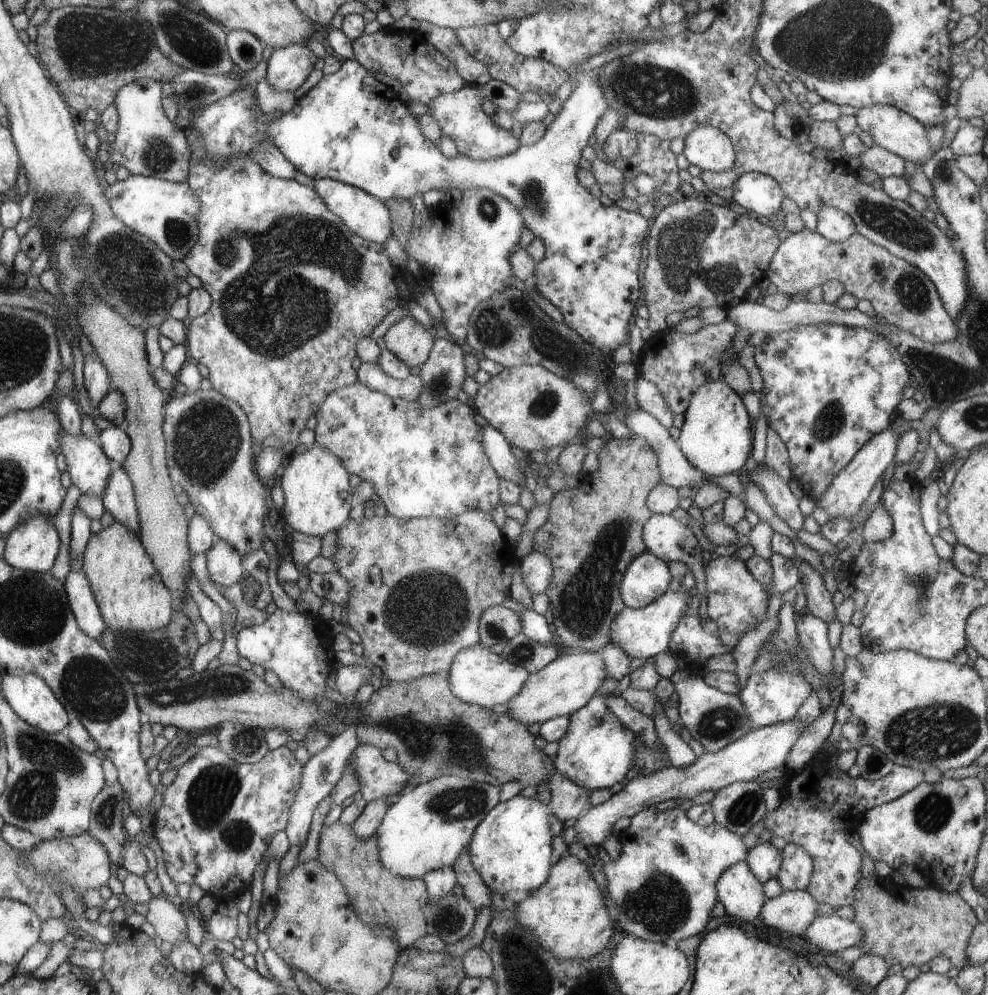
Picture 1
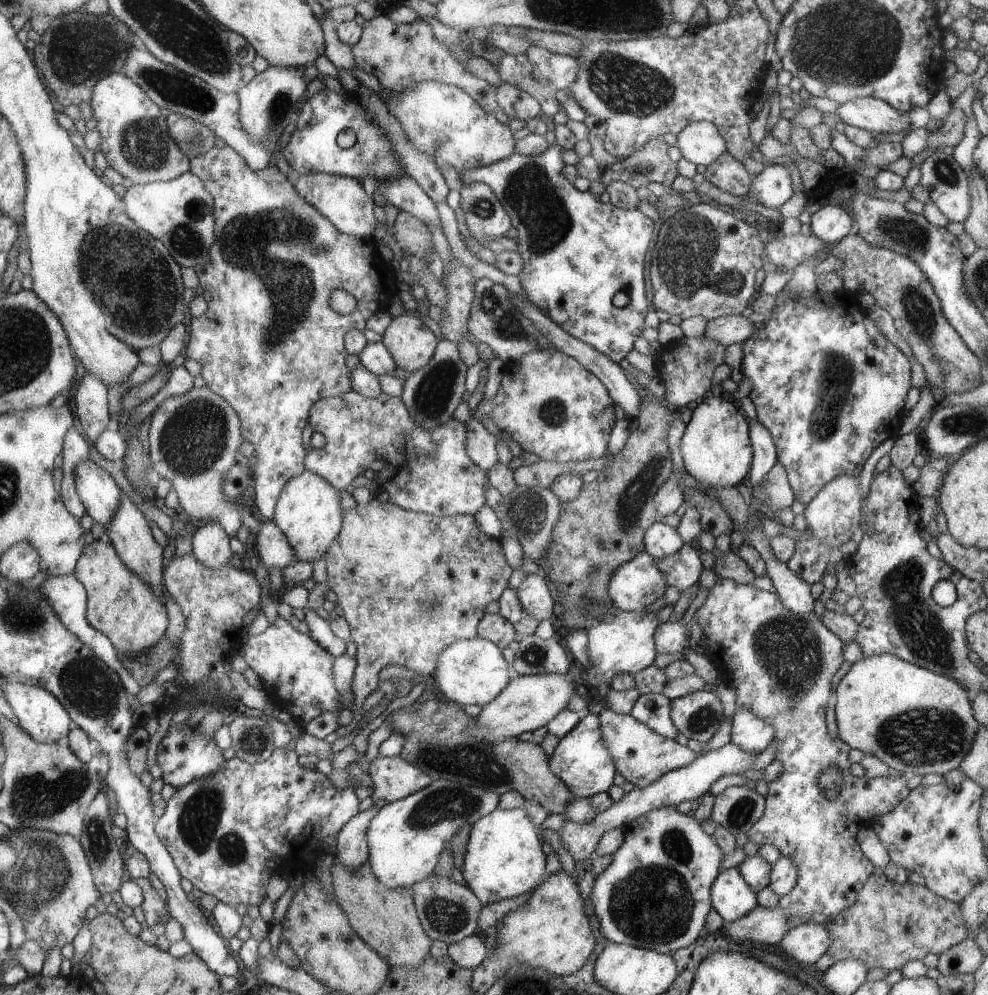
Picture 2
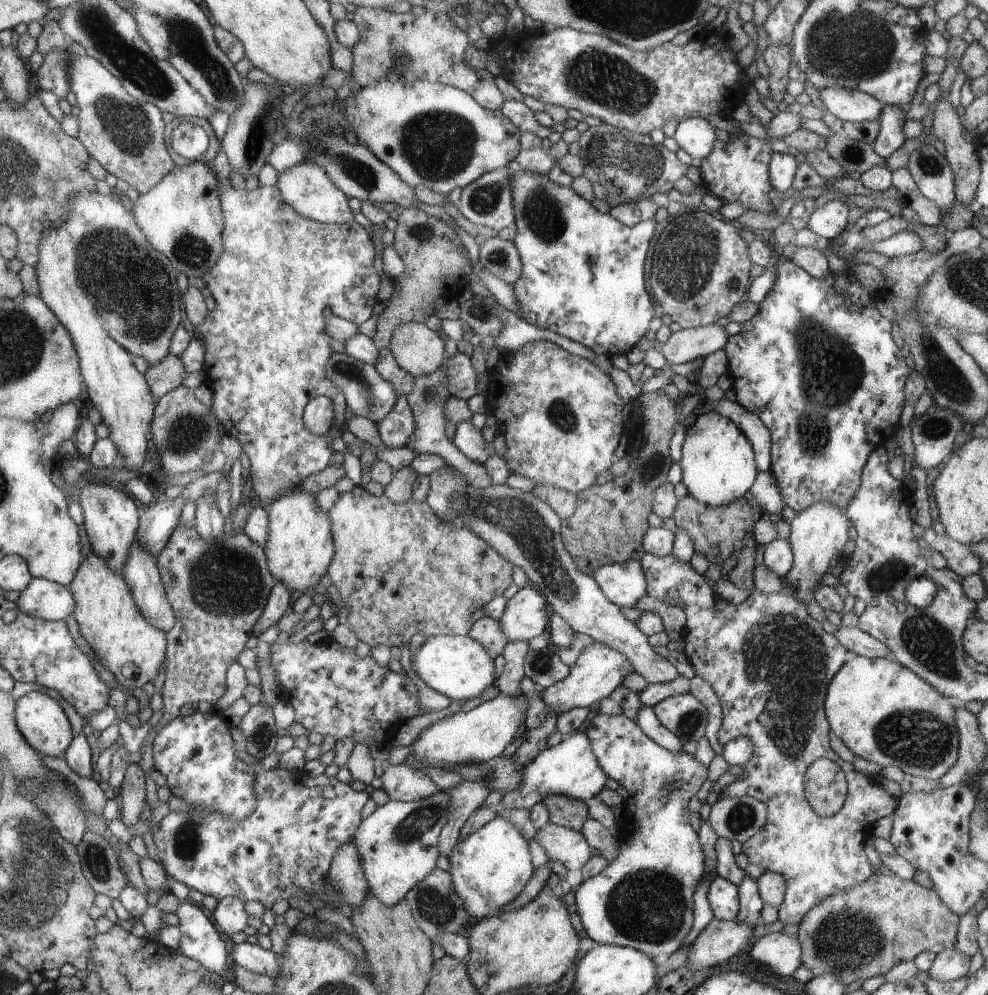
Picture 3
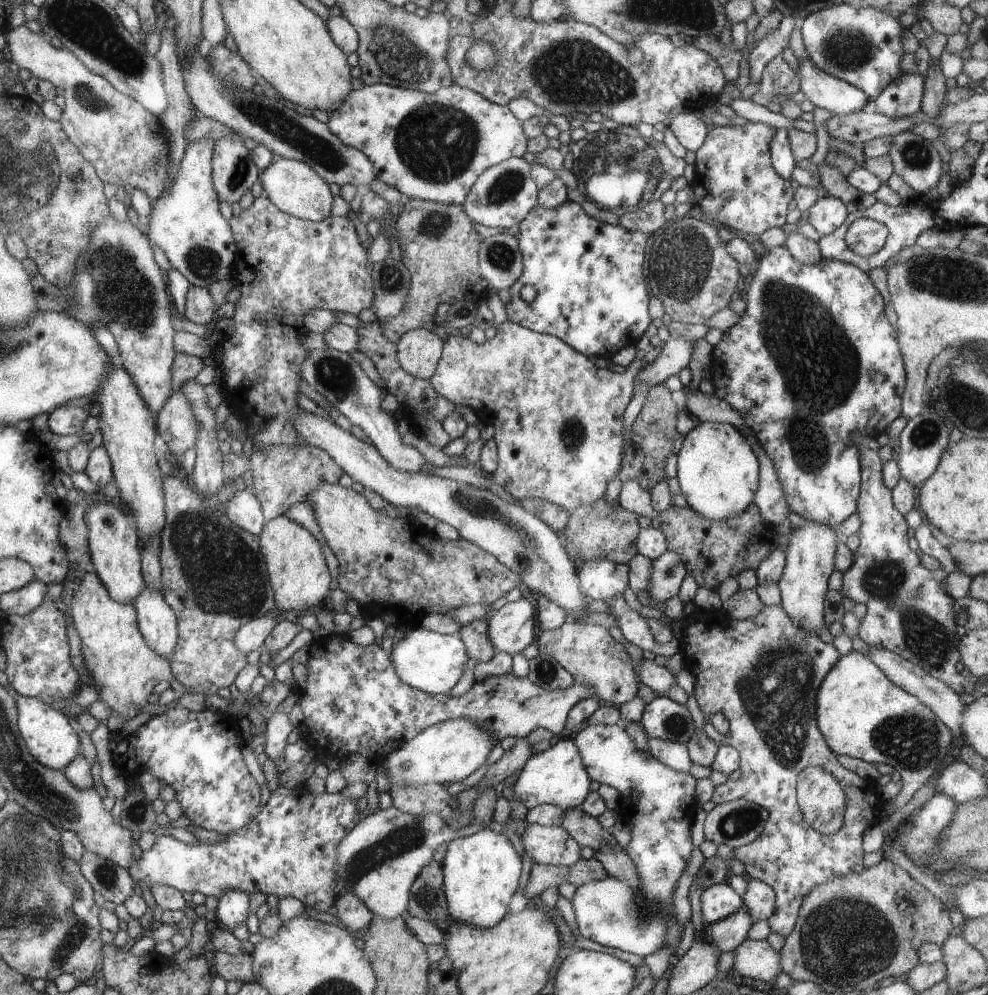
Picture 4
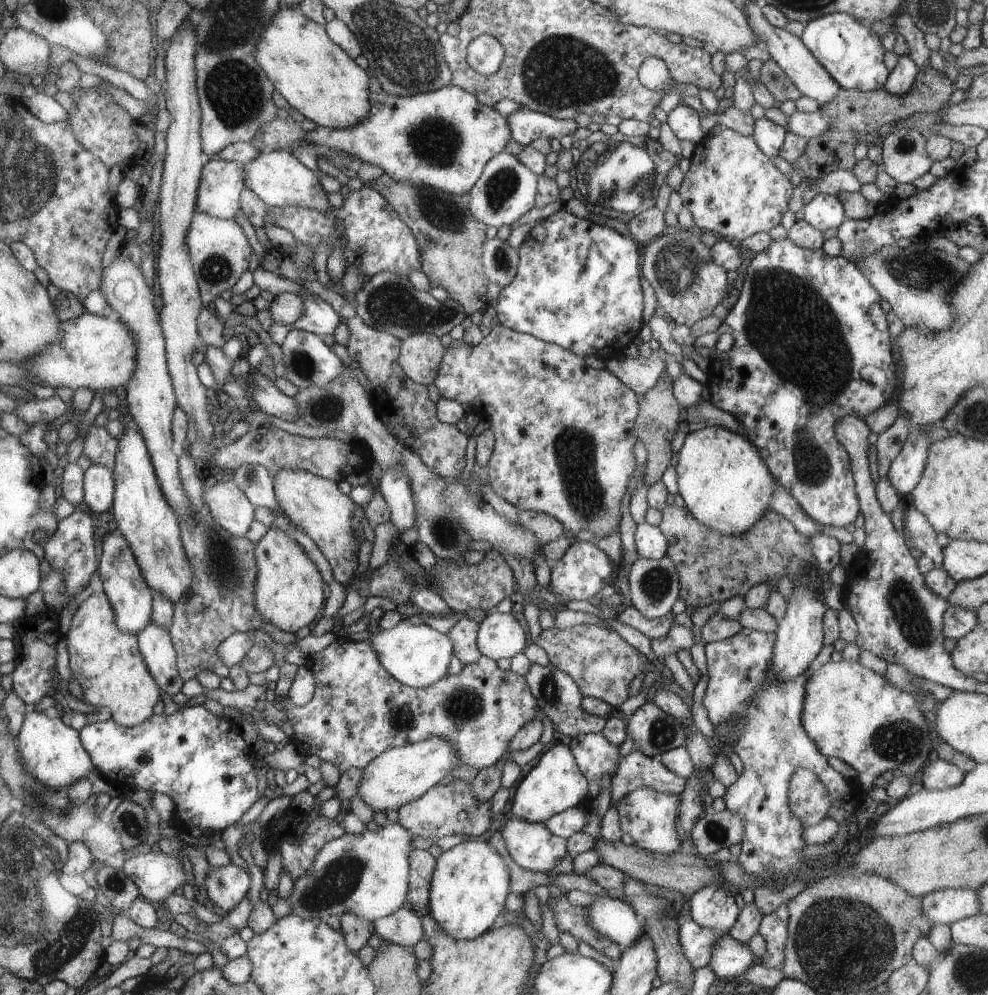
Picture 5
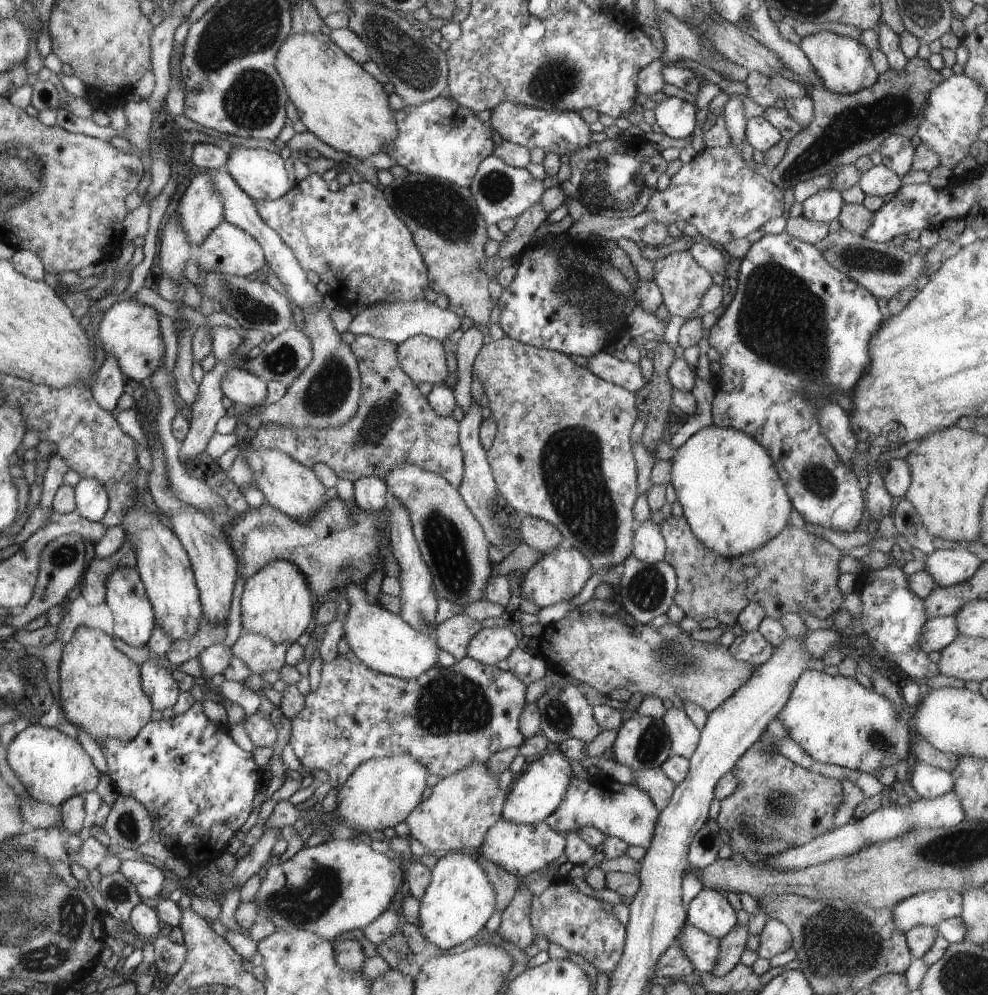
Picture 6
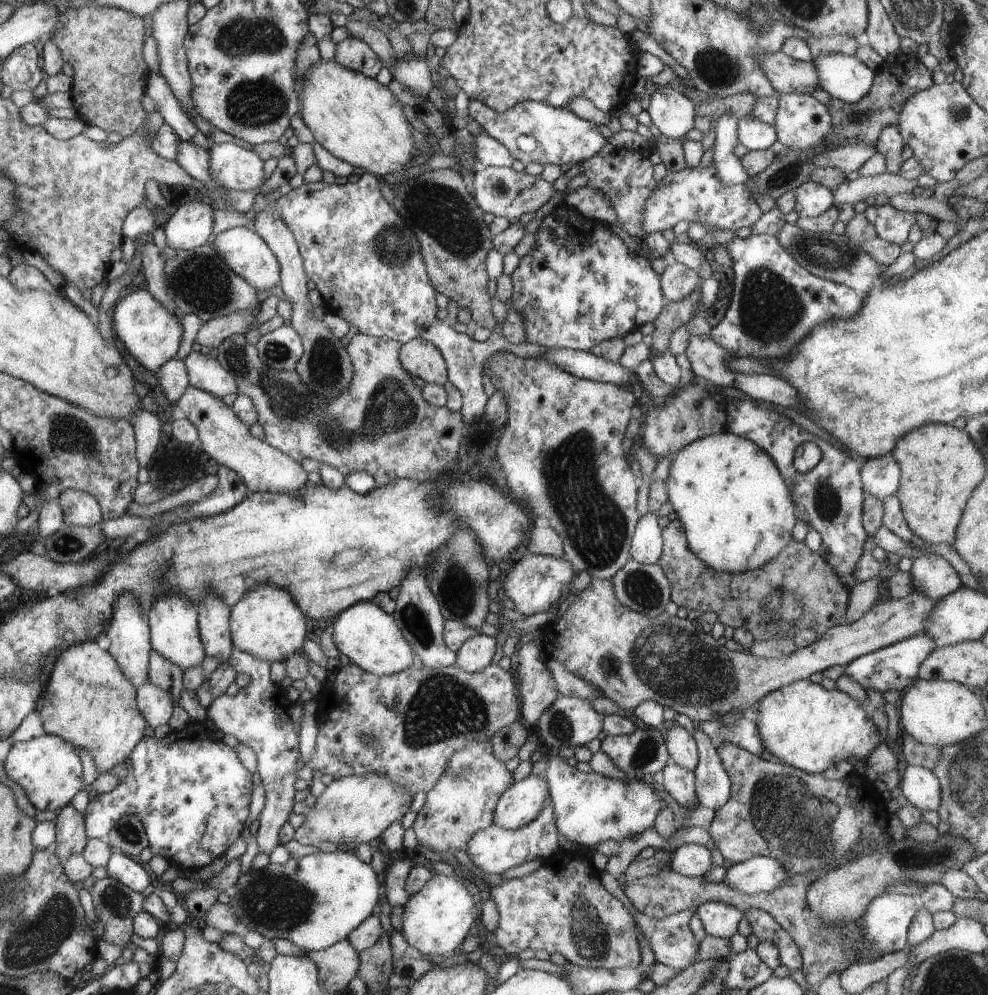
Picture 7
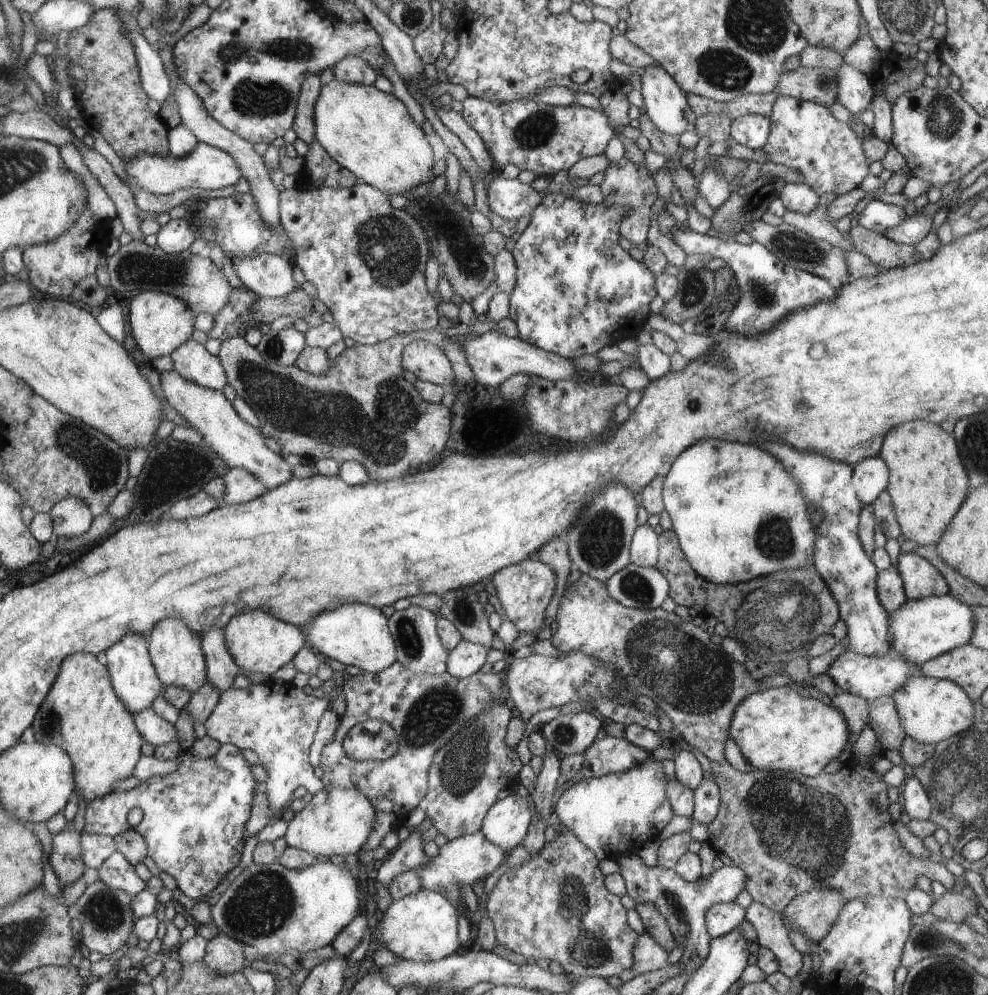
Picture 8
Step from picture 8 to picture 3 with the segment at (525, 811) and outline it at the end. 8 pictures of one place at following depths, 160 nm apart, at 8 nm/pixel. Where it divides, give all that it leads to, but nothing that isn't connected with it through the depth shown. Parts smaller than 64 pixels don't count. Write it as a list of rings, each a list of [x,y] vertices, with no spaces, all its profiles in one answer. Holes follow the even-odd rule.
[[[585,732],[564,736],[554,747],[542,749],[524,768],[521,783],[503,796],[506,809],[529,810],[548,795],[562,795],[576,800],[589,801],[605,787],[608,777],[598,764],[598,759]]]

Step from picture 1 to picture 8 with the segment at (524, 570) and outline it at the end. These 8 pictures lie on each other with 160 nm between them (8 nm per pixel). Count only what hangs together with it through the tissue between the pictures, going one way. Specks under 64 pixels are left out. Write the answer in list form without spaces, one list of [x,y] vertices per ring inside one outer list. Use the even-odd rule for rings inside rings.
[[[462,640],[456,648],[448,654],[446,671],[450,676],[464,679],[472,676],[487,662],[489,649],[482,644],[475,644]]]

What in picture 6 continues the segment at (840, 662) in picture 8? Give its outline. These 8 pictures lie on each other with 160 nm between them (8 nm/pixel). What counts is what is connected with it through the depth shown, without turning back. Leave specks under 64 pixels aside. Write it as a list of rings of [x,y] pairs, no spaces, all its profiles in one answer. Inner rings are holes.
[[[938,616],[928,619],[926,626],[922,628],[922,644],[924,652],[942,651],[960,635],[956,628],[956,616]]]

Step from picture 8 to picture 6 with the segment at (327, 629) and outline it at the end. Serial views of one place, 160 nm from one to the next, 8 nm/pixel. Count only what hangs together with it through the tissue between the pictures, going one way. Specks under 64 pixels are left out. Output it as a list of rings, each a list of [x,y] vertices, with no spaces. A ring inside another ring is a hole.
[[[354,582],[346,586],[346,598],[350,602],[347,622],[344,622],[344,636],[350,650],[356,653],[358,660],[364,662],[368,668],[387,676],[406,680],[418,679],[430,668],[438,666],[438,652],[440,646],[435,636],[426,636],[413,628],[404,617],[385,610],[380,605],[373,606],[368,602],[363,587]]]

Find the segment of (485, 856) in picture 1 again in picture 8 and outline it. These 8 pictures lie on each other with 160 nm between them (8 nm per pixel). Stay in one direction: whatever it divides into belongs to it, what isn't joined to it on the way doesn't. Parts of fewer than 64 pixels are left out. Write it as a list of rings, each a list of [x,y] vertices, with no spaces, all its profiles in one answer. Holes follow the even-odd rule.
[[[422,888],[415,894],[393,901],[388,906],[386,914],[381,917],[378,942],[401,961],[438,961],[455,954],[461,947],[458,938],[459,918],[458,908],[450,904],[450,900],[444,894]]]

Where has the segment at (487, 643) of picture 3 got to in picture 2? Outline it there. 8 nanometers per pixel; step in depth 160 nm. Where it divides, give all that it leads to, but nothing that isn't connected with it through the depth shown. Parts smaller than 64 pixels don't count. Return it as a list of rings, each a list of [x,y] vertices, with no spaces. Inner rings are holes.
[[[500,613],[484,614],[477,626],[477,636],[497,644],[501,650],[514,646],[518,638],[513,624]]]

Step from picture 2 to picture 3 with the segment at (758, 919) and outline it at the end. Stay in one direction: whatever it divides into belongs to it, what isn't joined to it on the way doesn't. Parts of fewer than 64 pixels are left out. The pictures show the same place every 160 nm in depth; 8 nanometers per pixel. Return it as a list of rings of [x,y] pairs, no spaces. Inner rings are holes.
[[[714,917],[694,940],[684,966],[695,973],[726,962],[752,942],[754,928],[736,919],[723,921]]]

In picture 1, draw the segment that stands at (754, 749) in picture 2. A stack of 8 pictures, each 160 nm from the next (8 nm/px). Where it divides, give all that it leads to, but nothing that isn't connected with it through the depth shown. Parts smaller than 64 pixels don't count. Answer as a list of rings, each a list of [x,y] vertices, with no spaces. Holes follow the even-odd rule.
[[[770,668],[749,677],[747,686],[739,692],[752,730],[761,729],[776,723],[794,719],[798,708],[812,691],[810,683],[800,673],[779,671]]]

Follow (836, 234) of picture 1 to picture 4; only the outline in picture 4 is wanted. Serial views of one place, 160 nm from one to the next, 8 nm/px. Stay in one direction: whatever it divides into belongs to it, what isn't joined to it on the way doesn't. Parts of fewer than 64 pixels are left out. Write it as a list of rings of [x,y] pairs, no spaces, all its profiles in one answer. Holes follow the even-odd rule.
[[[820,197],[814,206],[808,209],[808,221],[820,235],[829,235],[839,226],[844,224],[846,217],[849,215],[846,205],[837,198]]]

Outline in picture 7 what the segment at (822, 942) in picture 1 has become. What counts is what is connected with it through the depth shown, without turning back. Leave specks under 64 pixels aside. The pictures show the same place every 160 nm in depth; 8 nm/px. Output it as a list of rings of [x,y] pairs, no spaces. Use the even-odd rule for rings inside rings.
[[[686,910],[663,920],[654,920],[640,912],[632,914],[635,924],[648,939],[655,963],[681,971],[694,964],[702,942],[696,939],[688,924],[694,913],[695,910]]]

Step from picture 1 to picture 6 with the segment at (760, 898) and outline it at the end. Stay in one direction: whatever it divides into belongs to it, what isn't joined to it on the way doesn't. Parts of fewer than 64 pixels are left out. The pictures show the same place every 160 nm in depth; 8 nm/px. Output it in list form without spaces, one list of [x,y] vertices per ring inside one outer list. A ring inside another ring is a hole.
[[[706,889],[688,904],[687,923],[720,940],[737,926],[737,913],[724,893]]]

